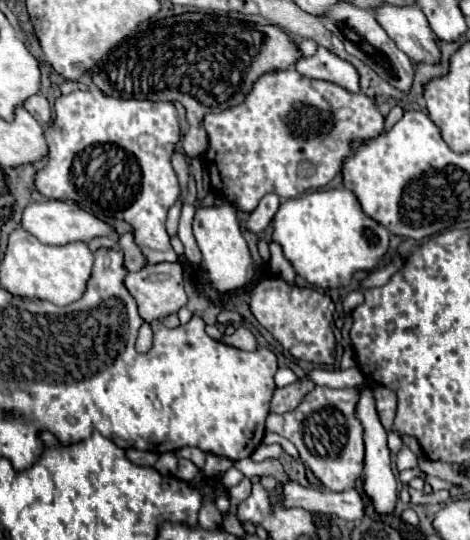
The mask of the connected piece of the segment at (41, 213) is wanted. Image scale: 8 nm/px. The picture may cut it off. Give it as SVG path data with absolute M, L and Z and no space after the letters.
M31 201L23 209L23 217L21 217L19 225L27 233L35 235L41 243L47 243L47 245L65 245L65 243L71 243L71 241L91 241L93 237L113 233L113 229L105 221L101 221L95 215L83 211L75 203L65 203L65 201L41 201L41 203Z

